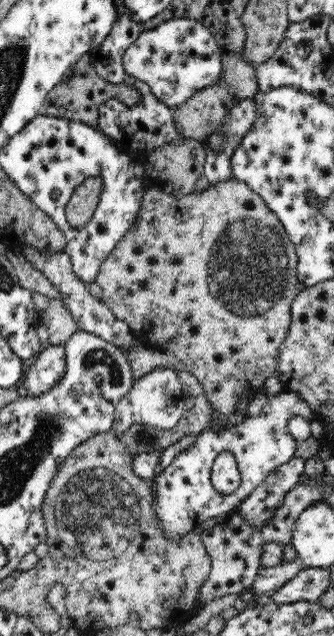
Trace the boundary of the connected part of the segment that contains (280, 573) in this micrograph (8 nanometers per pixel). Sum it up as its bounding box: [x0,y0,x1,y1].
[253,560,303,605]

